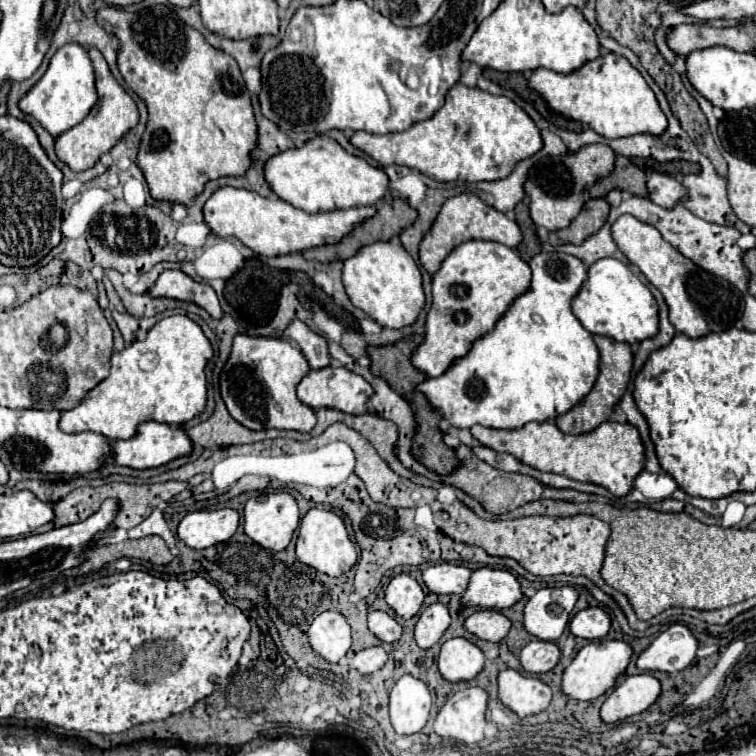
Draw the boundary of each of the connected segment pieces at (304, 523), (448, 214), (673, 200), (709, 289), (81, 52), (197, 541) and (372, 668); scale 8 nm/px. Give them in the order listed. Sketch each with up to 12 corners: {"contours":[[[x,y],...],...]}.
{"contours":[[[321,507],[301,519],[297,561],[329,577],[357,551],[343,519]],[[463,193],[445,201],[419,247],[435,273],[469,239],[515,249],[517,221]],[[651,173],[649,199],[673,209],[687,195],[677,179]],[[615,221],[615,243],[665,297],[677,333],[741,319],[743,293],[705,273],[653,225]],[[79,43],[53,55],[19,107],[53,137],[97,103],[95,71]],[[233,509],[187,513],[177,537],[207,549],[233,537]],[[383,647],[355,653],[355,669],[363,675],[379,671],[387,663]]]}

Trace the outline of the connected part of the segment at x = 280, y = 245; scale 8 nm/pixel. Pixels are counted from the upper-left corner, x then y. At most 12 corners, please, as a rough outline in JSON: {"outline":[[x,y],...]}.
{"outline":[[221,187],[203,207],[219,237],[279,257],[331,245],[375,207],[305,213]]}

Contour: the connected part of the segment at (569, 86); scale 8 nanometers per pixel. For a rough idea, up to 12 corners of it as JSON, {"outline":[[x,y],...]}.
{"outline":[[603,53],[569,75],[533,71],[557,113],[607,139],[663,135],[643,75]]}

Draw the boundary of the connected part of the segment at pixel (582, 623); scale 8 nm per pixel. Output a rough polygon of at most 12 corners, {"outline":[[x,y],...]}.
{"outline":[[587,607],[569,621],[581,639],[603,639],[611,619],[601,607]]}

